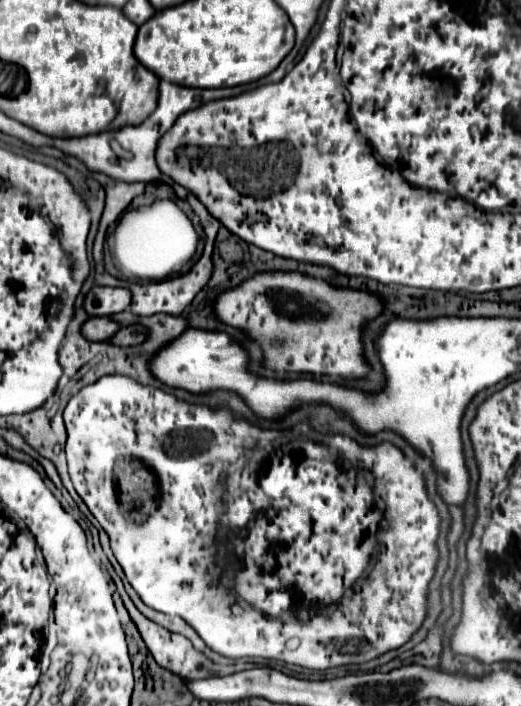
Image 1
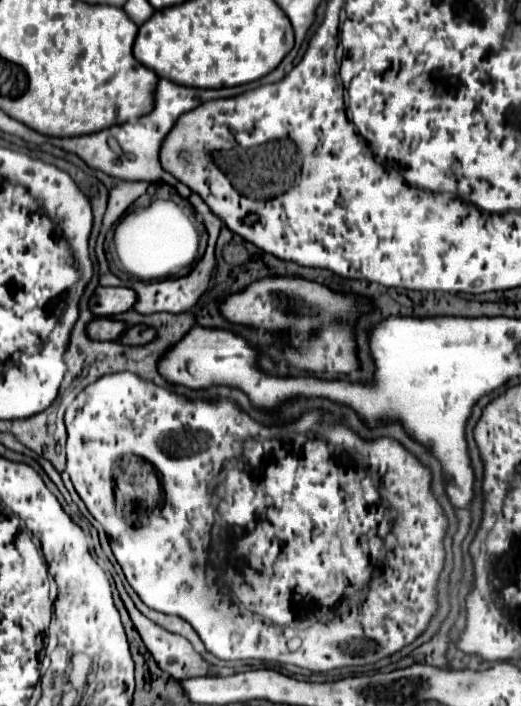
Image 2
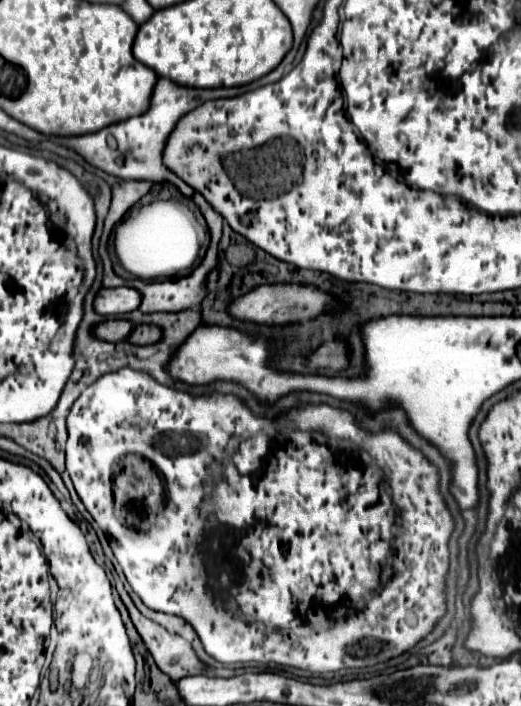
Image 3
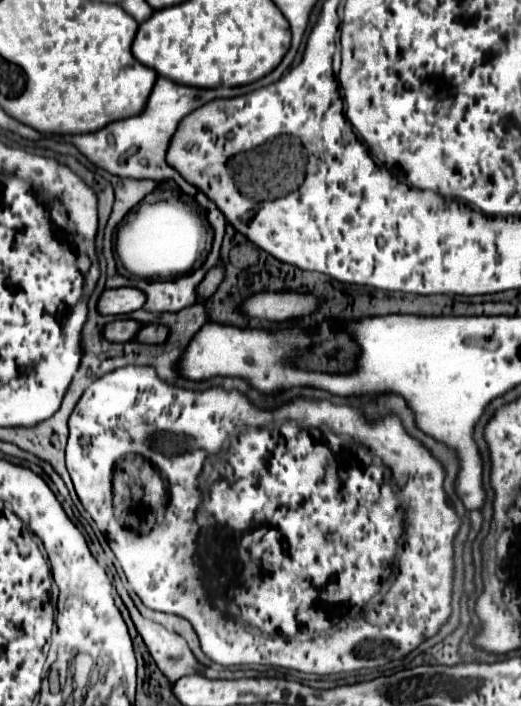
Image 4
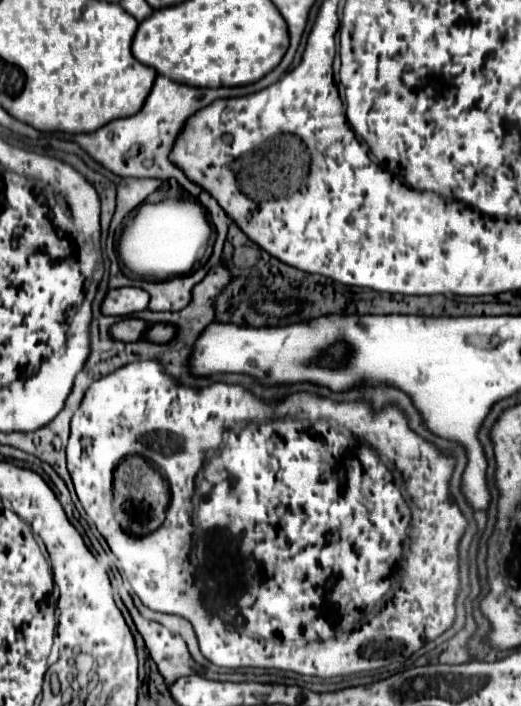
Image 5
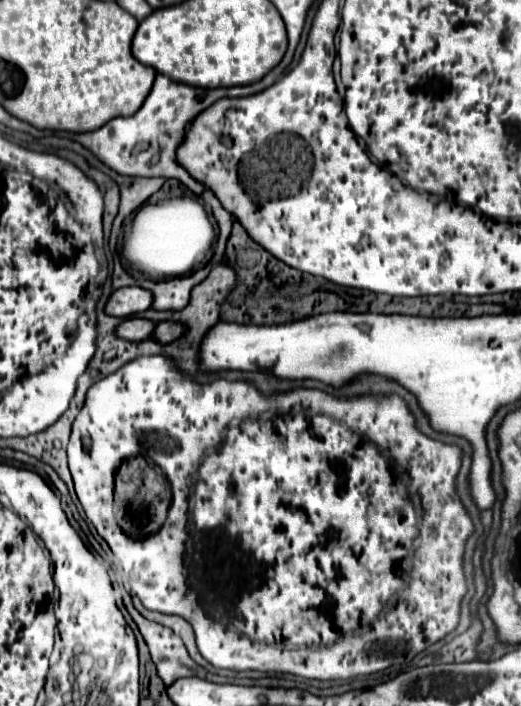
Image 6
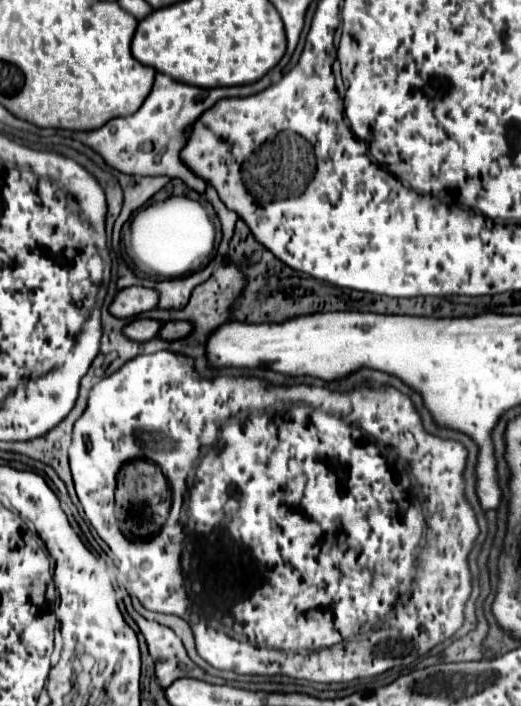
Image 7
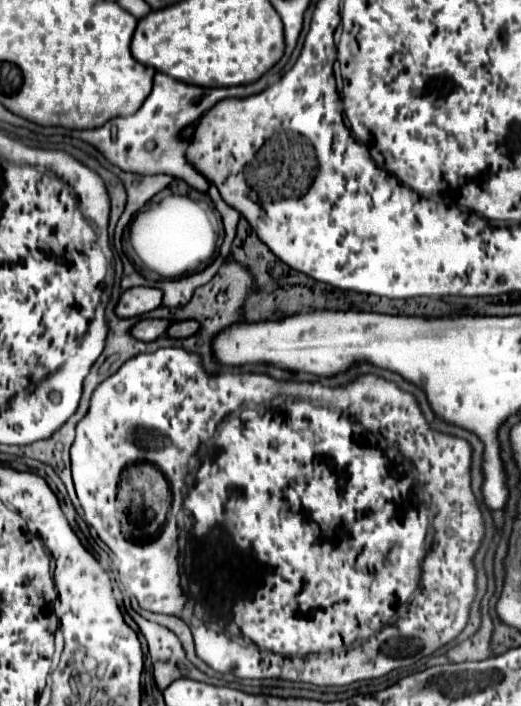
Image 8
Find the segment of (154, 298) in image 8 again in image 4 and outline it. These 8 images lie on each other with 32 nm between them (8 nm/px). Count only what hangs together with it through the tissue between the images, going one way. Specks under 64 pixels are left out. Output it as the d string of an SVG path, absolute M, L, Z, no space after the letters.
M114 288L114 290L104 290L98 298L98 312L100 314L130 314L134 310L140 310L142 304L146 302L144 292L138 288Z

